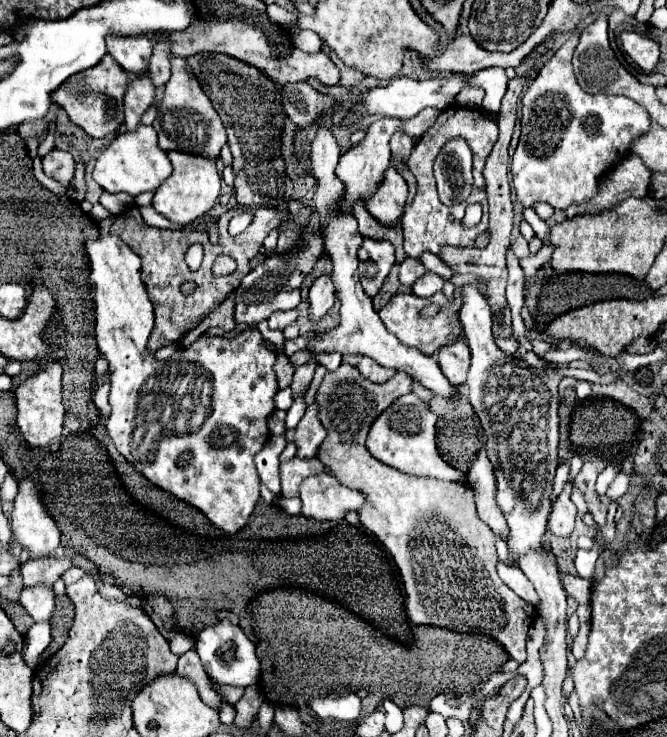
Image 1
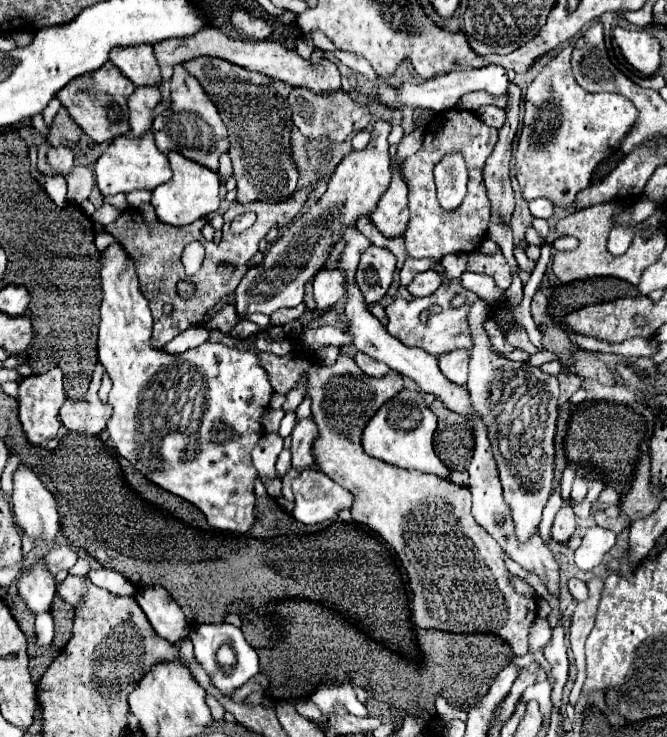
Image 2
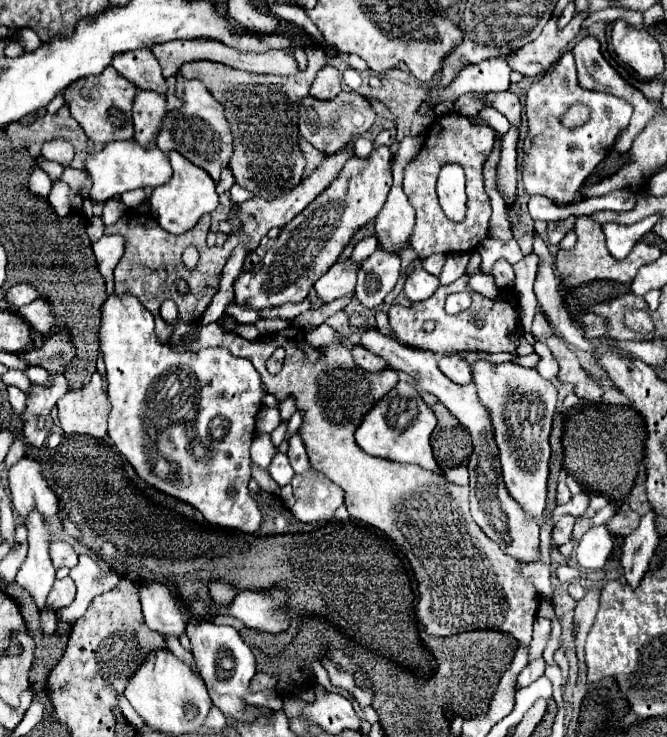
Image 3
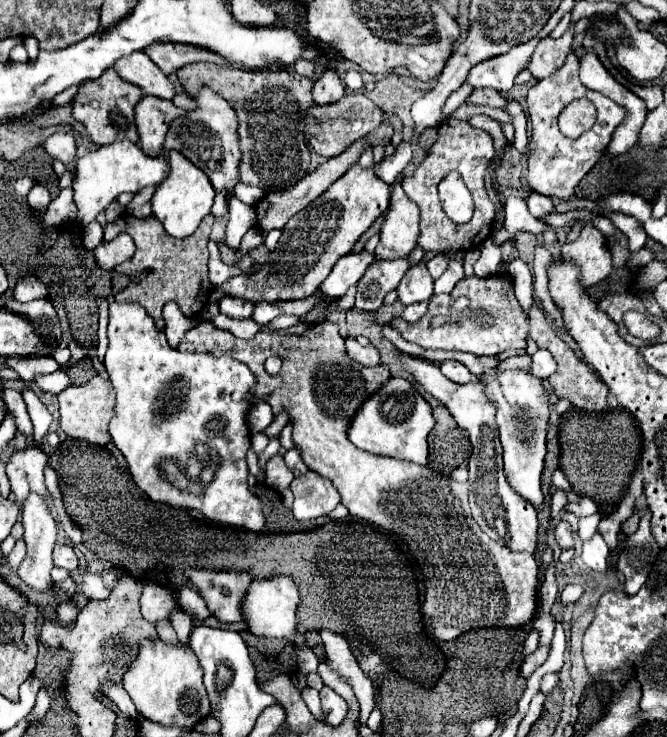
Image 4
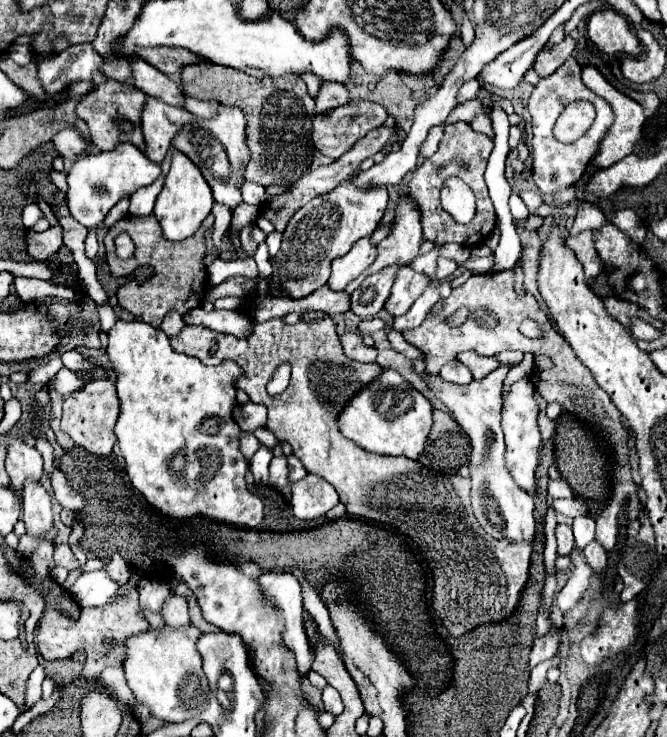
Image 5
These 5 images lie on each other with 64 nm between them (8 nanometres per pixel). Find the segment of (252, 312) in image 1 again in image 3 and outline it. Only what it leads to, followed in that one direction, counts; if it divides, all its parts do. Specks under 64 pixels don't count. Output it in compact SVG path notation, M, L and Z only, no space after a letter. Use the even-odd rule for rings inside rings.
M382 146L366 160L358 156L348 160L340 176L280 230L280 236L270 242L270 250L262 262L252 272L242 272L236 278L234 300L240 306L254 310L272 308L286 302L302 302L314 288L316 280L332 268L352 236L382 210L392 184L391 158L390 148Z

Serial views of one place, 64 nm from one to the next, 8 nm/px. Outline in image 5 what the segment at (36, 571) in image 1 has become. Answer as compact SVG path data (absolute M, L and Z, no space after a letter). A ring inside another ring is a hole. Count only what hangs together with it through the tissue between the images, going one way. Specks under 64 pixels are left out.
M68 544L56 546L56 550L54 550L54 562L56 562L56 566L64 566L64 568L68 568L68 570L80 566L80 562L76 560L76 556L72 554L72 550L70 550Z

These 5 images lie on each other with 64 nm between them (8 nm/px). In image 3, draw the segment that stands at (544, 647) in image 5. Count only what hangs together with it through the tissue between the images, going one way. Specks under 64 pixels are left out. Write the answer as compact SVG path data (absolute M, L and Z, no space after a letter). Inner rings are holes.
M538 658L538 660L532 660L520 674L518 674L518 682L516 682L516 688L524 688L528 684L532 684L536 678L540 678L544 674L544 668L546 668L546 662L544 658Z

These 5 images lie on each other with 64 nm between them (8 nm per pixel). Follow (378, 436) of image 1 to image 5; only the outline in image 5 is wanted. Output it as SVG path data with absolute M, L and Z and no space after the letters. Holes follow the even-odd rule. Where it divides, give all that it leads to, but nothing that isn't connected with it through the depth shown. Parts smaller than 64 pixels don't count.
M386 368L344 406L338 414L338 426L346 438L354 440L368 452L418 460L432 426L432 404L396 370Z

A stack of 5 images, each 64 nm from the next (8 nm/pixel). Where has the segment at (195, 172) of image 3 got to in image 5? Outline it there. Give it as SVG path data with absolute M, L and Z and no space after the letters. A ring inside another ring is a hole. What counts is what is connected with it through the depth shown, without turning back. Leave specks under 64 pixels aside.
M176 152L172 158L172 166L168 176L164 178L164 188L156 200L154 216L162 228L162 236L166 240L186 240L190 238L202 224L202 220L210 214L214 206L212 190L208 188L204 176L198 172L198 168L184 156L182 152Z

